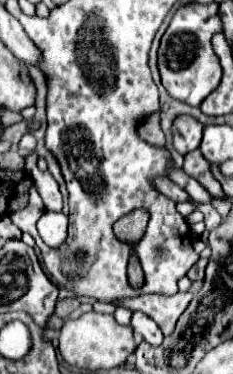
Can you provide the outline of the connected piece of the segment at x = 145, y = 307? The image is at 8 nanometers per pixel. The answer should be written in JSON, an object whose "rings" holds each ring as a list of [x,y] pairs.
{"rings":[[[178,292],[174,296],[162,296],[162,294],[142,294],[134,298],[122,298],[116,302],[116,306],[124,306],[132,312],[144,312],[150,316],[162,330],[164,336],[170,336],[174,332],[174,326],[180,318],[180,314],[188,308],[192,300],[192,292]]]}

